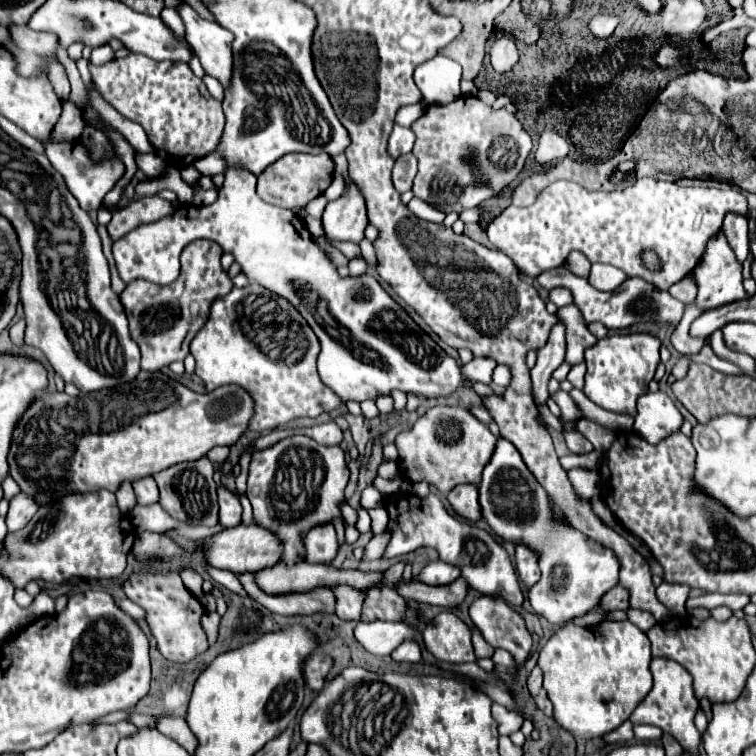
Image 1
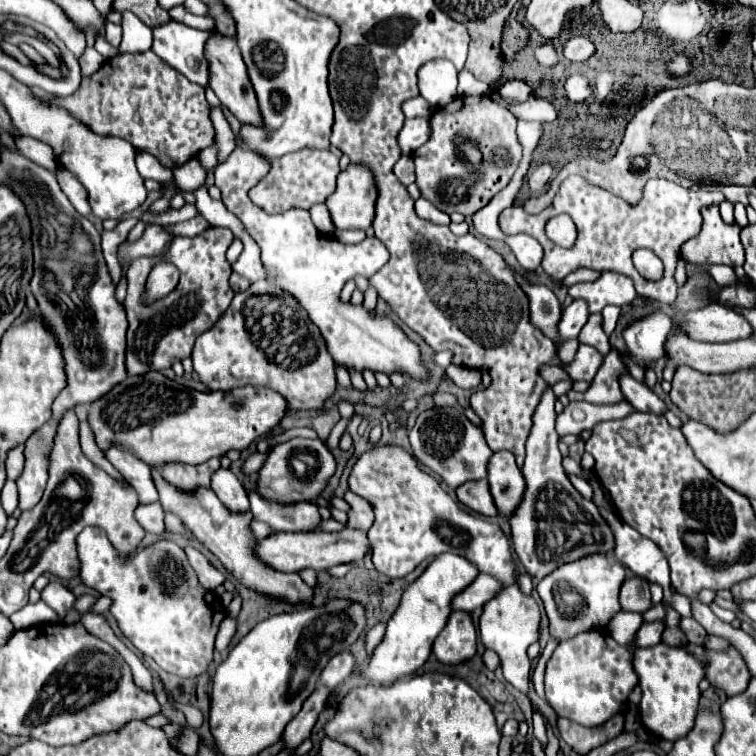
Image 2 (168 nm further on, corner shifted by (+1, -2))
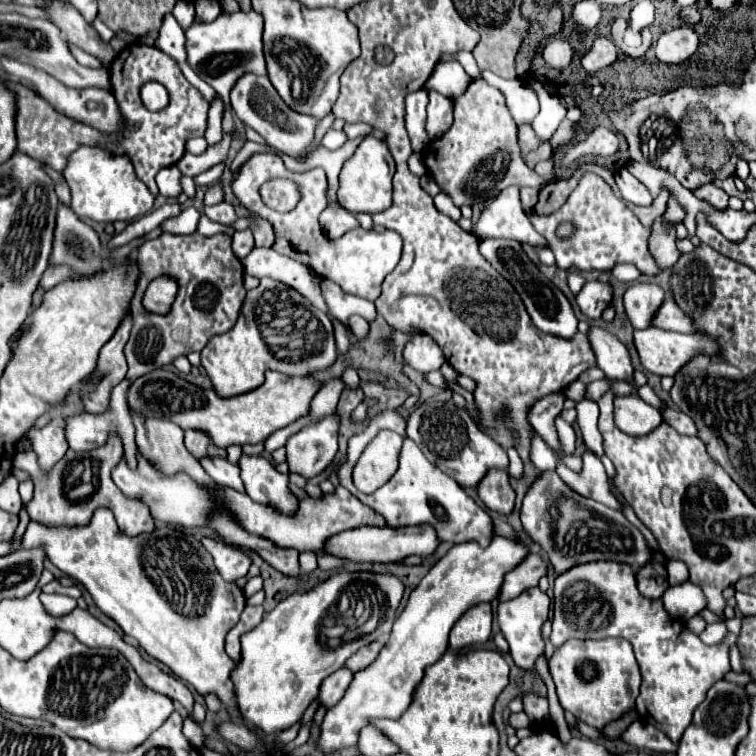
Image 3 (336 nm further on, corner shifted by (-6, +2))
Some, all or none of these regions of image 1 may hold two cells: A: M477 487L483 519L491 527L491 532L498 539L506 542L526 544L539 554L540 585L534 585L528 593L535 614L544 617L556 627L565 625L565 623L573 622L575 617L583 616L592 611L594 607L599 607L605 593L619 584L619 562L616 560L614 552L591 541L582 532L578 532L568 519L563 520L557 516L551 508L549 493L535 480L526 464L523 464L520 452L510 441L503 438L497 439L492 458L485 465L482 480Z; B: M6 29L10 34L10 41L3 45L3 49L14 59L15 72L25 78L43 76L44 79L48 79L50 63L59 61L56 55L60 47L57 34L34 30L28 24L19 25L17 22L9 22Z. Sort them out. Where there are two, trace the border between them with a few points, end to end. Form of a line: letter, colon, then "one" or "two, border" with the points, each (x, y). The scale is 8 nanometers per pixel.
A: one
B: one

